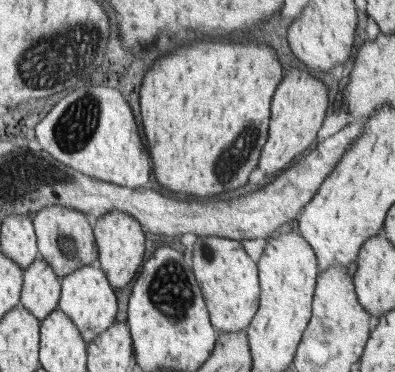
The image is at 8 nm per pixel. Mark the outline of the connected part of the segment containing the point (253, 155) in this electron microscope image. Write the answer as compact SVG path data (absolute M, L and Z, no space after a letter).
M248 38L248 40L240 40L240 42L194 42L194 44L186 44L180 46L176 50L172 50L170 54L158 58L152 68L146 72L142 86L140 86L140 112L142 117L142 128L148 140L150 147L150 154L154 159L154 174L157 181L172 192L186 194L187 198L209 198L209 196L216 196L225 190L232 190L243 186L250 176L250 172L256 168L258 164L258 156L261 156L260 150L269 138L268 136L268 122L270 118L270 100L281 81L284 80L284 69L280 66L278 55L272 46L268 43L260 42L258 39Z

